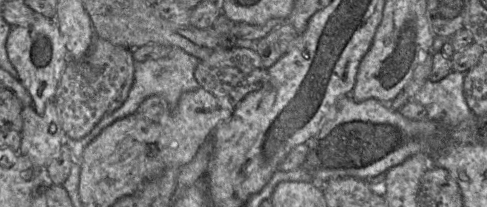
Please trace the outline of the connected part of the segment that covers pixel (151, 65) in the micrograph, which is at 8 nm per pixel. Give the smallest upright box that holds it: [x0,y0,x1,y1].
[64,48,200,169]

